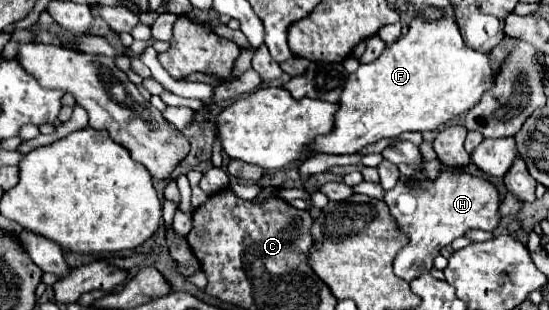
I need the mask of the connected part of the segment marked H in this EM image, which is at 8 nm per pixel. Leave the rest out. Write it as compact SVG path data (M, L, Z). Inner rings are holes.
M444 171L436 181L428 181L422 173L416 173L416 177L412 179L400 177L398 185L384 195L384 203L388 205L392 219L396 221L400 233L408 237L406 247L402 247L394 257L394 273L404 281L412 281L418 275L428 273L440 249L444 245L450 245L456 237L462 237L470 229L494 231L500 223L498 201L500 197L492 183L482 177L472 177L468 173ZM400 195L412 195L416 199L416 209L412 213L406 215L400 211Z

